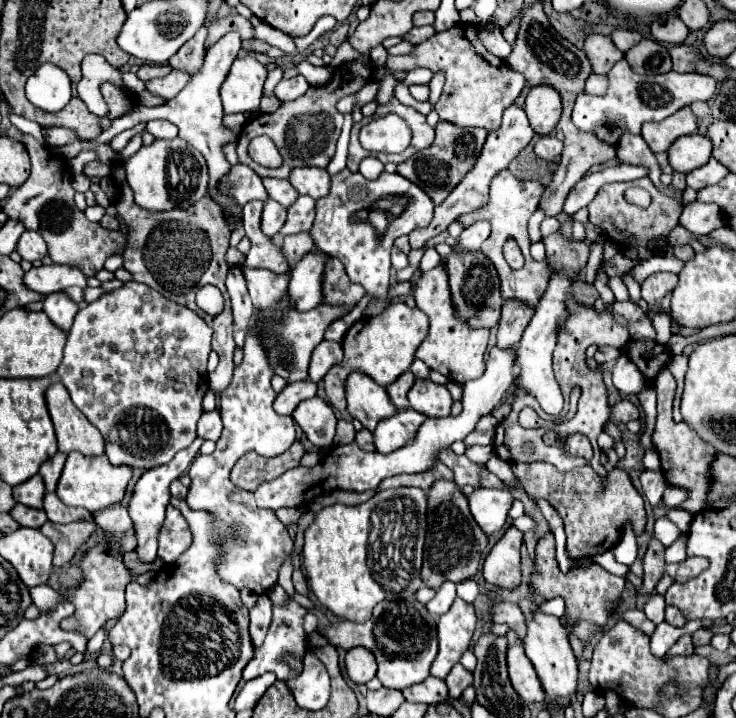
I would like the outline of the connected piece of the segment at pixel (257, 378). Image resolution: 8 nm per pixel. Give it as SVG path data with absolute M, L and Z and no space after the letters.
M254 324L246 334L244 360L234 368L234 378L230 386L224 390L224 394L220 394L224 432L216 442L216 450L210 456L198 456L192 462L188 470L192 486L186 498L192 510L204 510L212 516L214 544L218 548L218 558L214 564L220 580L236 586L238 590L246 588L254 594L264 594L276 584L278 568L294 548L294 542L278 516L272 510L258 508L254 492L242 490L230 482L230 470L242 454L255 451L266 457L278 456L286 452L296 440L292 416L280 416L272 410L276 392L272 390L270 380L274 372L268 360L268 348L264 340L264 326Z

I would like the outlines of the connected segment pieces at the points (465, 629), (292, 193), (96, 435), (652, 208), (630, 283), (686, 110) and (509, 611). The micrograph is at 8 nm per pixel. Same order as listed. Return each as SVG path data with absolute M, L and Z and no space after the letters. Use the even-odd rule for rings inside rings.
M456 598L446 614L438 618L438 642L440 650L432 664L430 674L436 678L446 678L460 656L470 648L476 630L474 606Z
M262 178L264 182L264 188L268 192L268 198L276 200L278 204L282 206L290 206L296 198L298 198L298 192L292 188L292 184L288 180L278 180L278 178Z
M54 382L46 390L46 404L58 436L58 450L64 454L80 452L84 456L102 456L104 438L98 428L72 404L62 382Z
M648 176L640 178L640 180L634 180L634 182L620 182L620 184L604 184L596 198L588 204L588 212L590 212L590 222L596 224L596 226L602 226L602 228L608 228L608 226L614 226L618 230L622 230L624 234L634 234L638 238L638 244L634 244L634 248L638 248L640 252L640 258L650 258L656 250L648 248L648 240L650 238L660 238L660 236L666 236L676 224L678 224L678 218L682 214L682 204L676 200L676 198L670 198L666 194L662 194ZM632 186L640 186L644 190L650 192L652 196L652 204L648 206L648 210L642 210L638 206L630 206L626 200L624 200L624 190L632 188Z
M624 274L624 276L622 276L622 280L624 280L624 284L626 284L628 292L630 292L630 300L632 300L634 304L638 304L638 302L642 300L642 296L640 296L640 284L638 284L638 282L634 282L628 274Z
M690 106L680 108L676 114L672 114L662 122L646 122L642 126L642 138L656 154L666 152L678 136L686 136L694 132L698 132L698 122Z
M494 602L492 612L490 612L490 620L492 622L506 622L522 640L524 632L526 632L526 624L524 624L524 616L520 612L520 608L516 604L510 602Z

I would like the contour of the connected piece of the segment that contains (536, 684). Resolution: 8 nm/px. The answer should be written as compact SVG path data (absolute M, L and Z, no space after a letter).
M522 644L510 646L508 648L508 672L510 672L510 682L514 690L522 696L524 702L544 702L546 694L544 688L532 668L532 662L528 660Z

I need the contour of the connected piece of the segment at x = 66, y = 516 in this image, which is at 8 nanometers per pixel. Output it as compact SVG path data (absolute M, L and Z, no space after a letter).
M56 494L44 496L44 512L50 522L58 522L58 524L70 524L76 520L94 520L92 512L88 512L84 508L68 508L66 504L60 502L60 498Z

